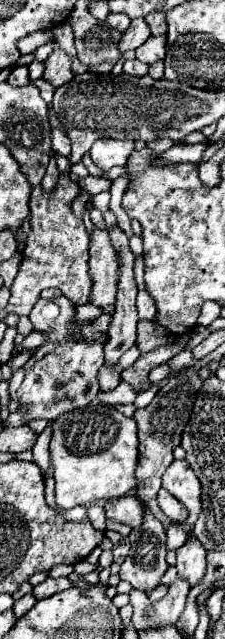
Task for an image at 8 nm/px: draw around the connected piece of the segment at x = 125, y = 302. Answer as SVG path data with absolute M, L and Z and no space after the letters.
M109 228L111 240L119 252L121 266L119 266L119 288L117 288L117 302L115 302L115 316L111 320L111 326L107 330L109 342L105 344L105 366L117 364L123 352L127 352L131 346L135 346L137 336L137 308L135 308L135 296L137 296L137 284L133 280L133 254L129 250L129 238L119 228Z

